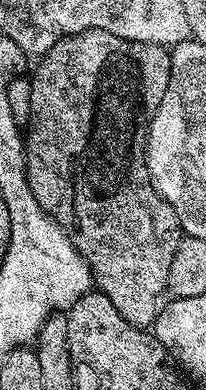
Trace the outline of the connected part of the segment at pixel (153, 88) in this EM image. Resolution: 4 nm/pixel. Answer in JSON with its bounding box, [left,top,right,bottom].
[24,29,183,329]

